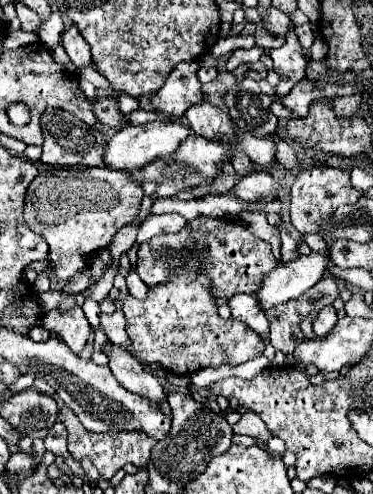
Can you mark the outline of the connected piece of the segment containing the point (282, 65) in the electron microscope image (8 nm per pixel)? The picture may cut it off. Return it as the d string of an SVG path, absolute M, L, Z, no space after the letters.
M295 31L287 33L285 45L269 53L273 57L273 63L275 63L273 71L281 77L287 77L289 81L299 83L305 77L305 65L307 65L301 51L303 49L301 49L301 43L299 43Z

